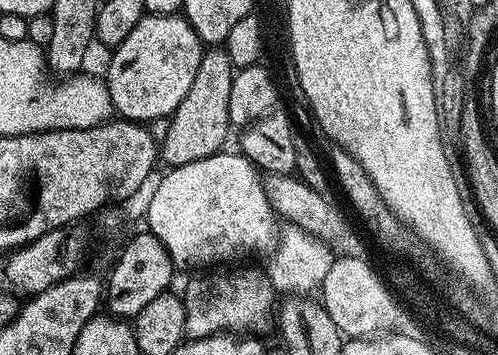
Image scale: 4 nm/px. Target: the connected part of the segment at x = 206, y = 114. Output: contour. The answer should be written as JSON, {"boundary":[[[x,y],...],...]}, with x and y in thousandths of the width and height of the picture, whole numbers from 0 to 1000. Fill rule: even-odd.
{"boundary":[[[422,132],[408,146],[402,166],[402,189],[394,189],[394,223],[386,223],[386,245],[378,245],[378,268],[361,279],[349,321],[331,344],[333,377],[321,386],[321,437],[333,448],[335,468],[347,470],[369,459],[394,459],[402,448],[418,448],[424,437],[440,428],[454,397],[454,383],[466,366],[460,330],[460,282],[474,197],[452,135]]]}

